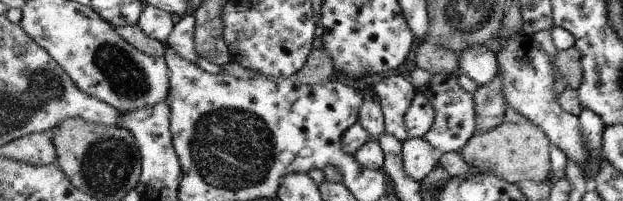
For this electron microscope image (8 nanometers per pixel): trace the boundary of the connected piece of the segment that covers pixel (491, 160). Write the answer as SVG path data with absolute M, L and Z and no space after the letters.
M526 120L518 123L501 123L497 128L475 132L464 148L459 150L459 154L471 168L481 173L494 174L507 182L517 183L523 180L542 182L552 174L550 150L551 142L545 131Z

